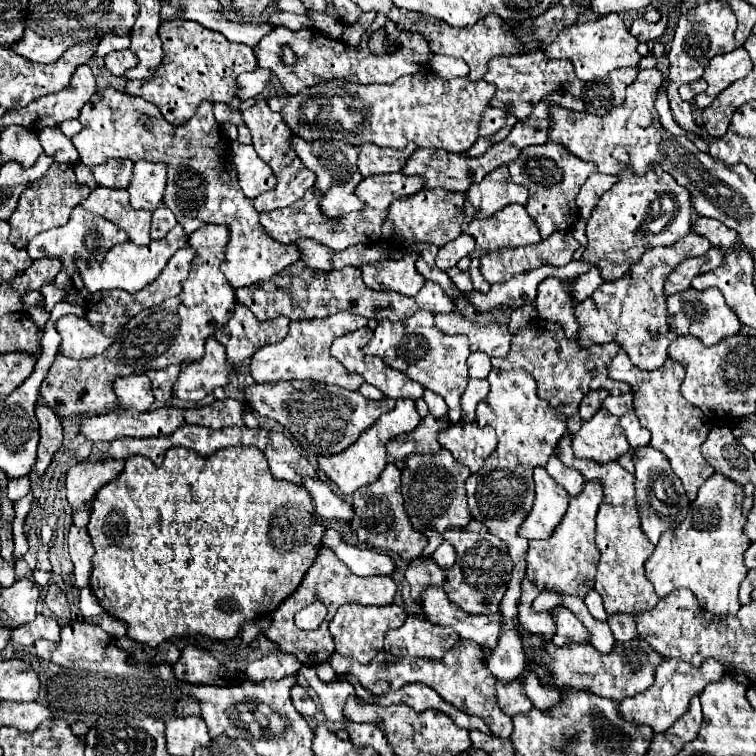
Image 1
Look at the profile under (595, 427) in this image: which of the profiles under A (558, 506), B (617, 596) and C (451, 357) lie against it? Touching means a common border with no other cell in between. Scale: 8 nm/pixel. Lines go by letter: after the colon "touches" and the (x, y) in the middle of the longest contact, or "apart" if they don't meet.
A: apart
B: touches (587, 458)
C: apart

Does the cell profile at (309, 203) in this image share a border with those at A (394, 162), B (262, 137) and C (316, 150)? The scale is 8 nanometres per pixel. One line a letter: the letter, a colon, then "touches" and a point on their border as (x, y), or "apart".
A: touches (381, 173)
B: touches (286, 205)
C: touches (343, 214)

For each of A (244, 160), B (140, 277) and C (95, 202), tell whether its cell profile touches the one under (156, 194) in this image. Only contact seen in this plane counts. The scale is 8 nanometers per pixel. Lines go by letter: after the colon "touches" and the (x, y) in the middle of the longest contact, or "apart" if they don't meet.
A: apart
B: apart
C: touches (134, 207)

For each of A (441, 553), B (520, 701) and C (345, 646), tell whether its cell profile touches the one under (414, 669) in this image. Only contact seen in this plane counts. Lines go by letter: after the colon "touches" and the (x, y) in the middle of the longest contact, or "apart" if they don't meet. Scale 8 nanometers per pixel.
A: apart
B: touches (498, 703)
C: touches (356, 659)

